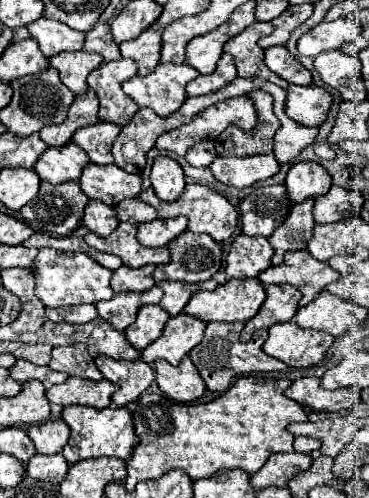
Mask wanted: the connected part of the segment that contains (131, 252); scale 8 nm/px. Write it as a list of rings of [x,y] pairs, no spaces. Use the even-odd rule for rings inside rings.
[[[120,223],[116,231],[112,231],[108,237],[98,237],[94,233],[88,233],[84,239],[90,247],[98,251],[108,251],[118,255],[126,267],[144,267],[148,263],[162,265],[170,261],[170,251],[166,247],[150,249],[140,245],[136,239],[136,225],[132,223]]]

